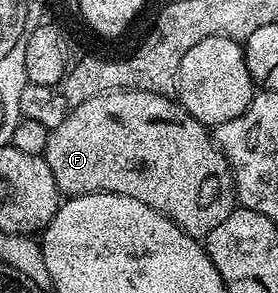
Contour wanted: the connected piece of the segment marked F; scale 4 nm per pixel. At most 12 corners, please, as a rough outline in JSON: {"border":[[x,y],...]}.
{"border":[[175,97],[71,107],[42,157],[61,195],[121,194],[197,240],[237,209]]}

